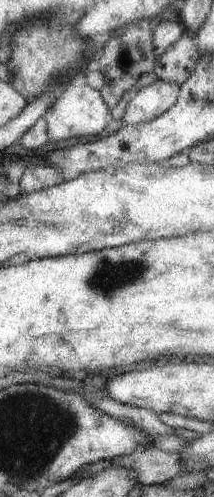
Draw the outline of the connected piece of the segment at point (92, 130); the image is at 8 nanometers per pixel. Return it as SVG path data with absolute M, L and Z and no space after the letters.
M87 83L69 84L59 99L55 101L44 115L48 121L48 134L53 141L69 141L78 139L85 141L87 137L99 135L110 121L110 107L107 105L103 92Z

